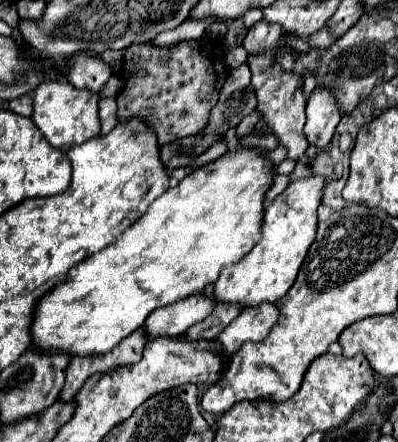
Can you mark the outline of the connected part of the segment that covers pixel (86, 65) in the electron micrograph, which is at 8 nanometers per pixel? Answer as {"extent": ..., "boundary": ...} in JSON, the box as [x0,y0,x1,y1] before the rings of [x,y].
{"extent":[67,55,111,93],"boundary":[[[85,55],[71,59],[69,71],[71,71],[71,77],[67,77],[67,79],[75,87],[89,89],[93,93],[101,93],[101,89],[105,87],[105,83],[111,77],[111,69],[101,59],[93,59],[93,57],[85,57]]]}

